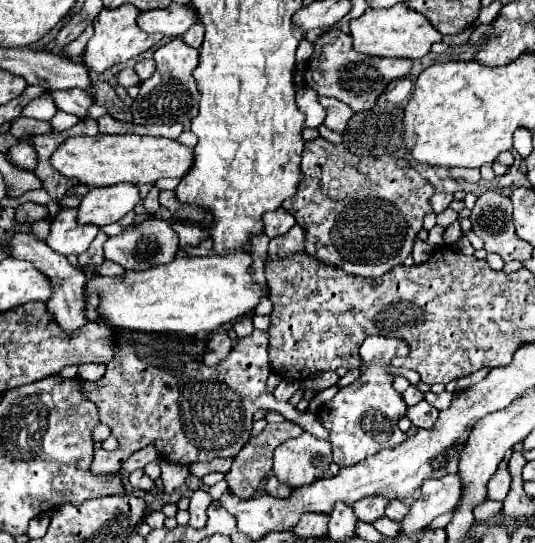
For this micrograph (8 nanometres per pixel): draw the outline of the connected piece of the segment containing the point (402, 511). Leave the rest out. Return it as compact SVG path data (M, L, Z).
M391 500L387 504L387 508L385 508L385 516L391 518L391 520L395 520L395 522L401 522L403 516L407 514L407 510L409 510L409 506L403 504L401 500Z

